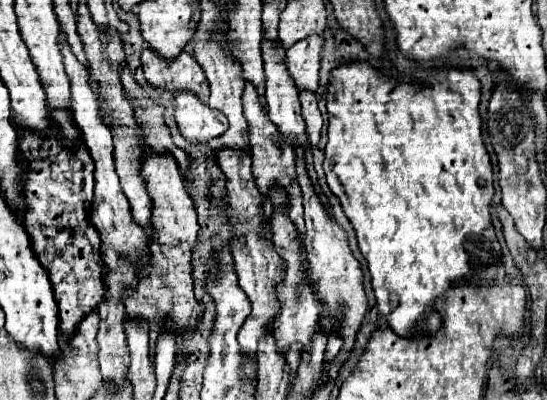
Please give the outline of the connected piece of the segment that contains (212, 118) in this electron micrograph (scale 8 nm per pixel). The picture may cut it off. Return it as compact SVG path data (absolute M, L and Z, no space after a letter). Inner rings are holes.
M180 91L176 97L176 123L180 133L190 141L210 141L228 129L226 115L210 109L198 95Z

